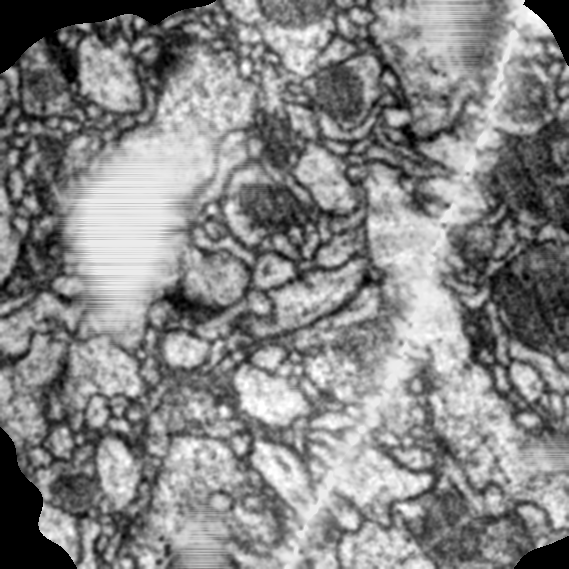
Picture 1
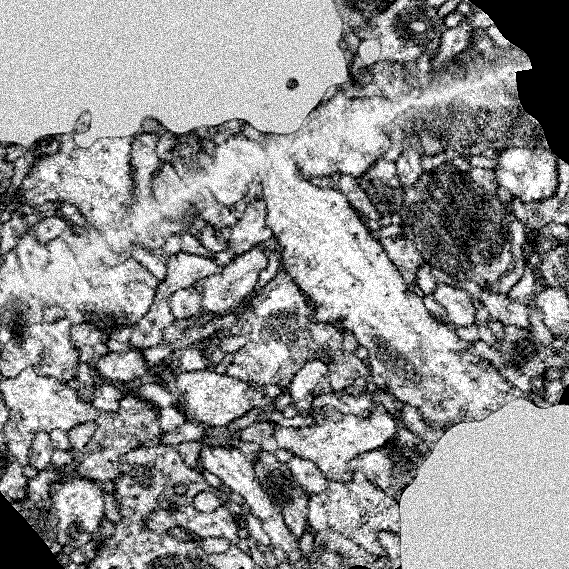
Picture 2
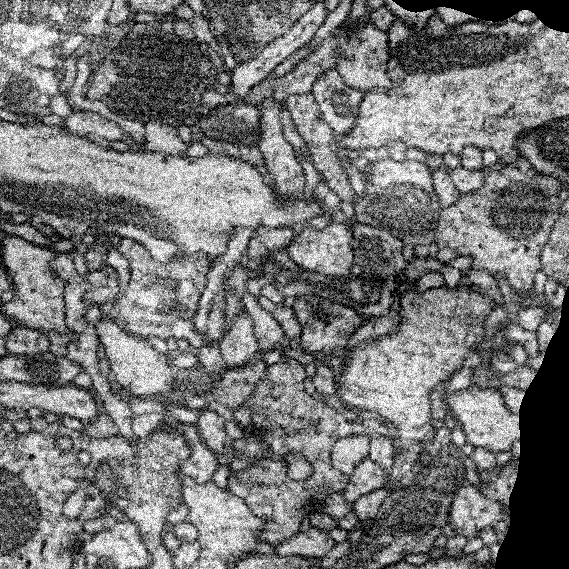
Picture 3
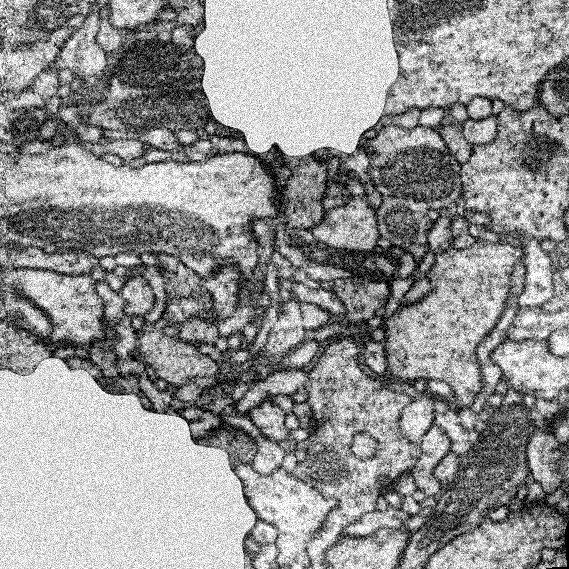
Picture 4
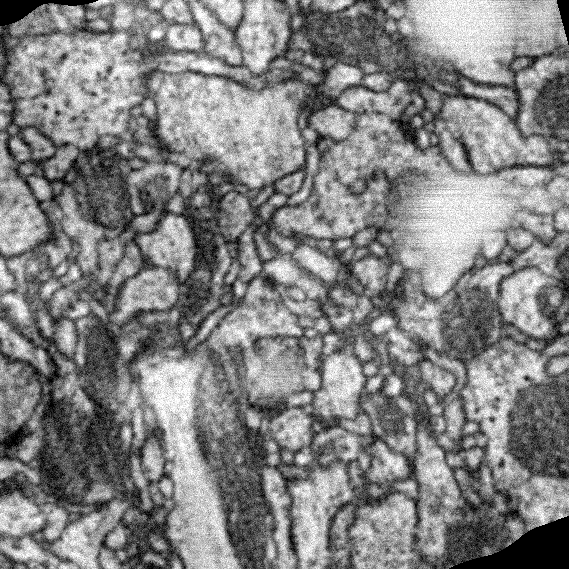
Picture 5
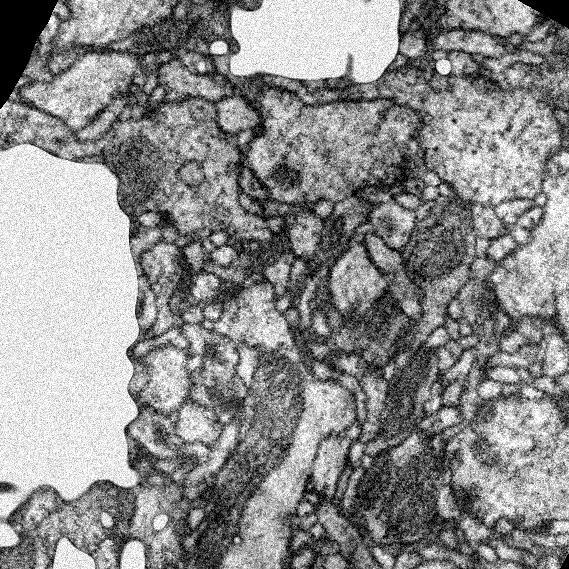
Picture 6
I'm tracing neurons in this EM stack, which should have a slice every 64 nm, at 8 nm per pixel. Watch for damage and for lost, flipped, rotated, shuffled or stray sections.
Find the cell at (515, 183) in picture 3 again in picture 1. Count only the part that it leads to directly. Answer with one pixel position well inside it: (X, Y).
(291, 0)

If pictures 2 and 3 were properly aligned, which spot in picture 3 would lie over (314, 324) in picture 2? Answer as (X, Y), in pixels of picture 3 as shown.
(151, 254)

